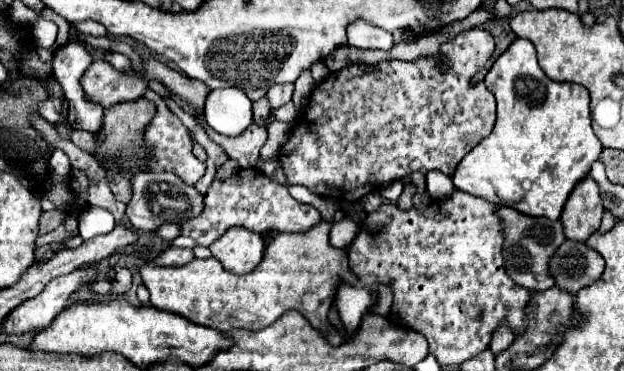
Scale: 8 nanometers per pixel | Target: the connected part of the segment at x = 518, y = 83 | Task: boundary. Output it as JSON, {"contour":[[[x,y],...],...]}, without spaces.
{"contour":[[[516,38],[508,50],[498,56],[486,74],[486,88],[496,96],[498,118],[490,136],[476,144],[458,164],[456,172],[452,174],[454,186],[472,196],[490,200],[492,204],[504,202],[528,216],[546,216],[550,220],[560,218],[568,194],[602,154],[602,144],[590,126],[588,90],[574,82],[550,80],[538,66],[534,44],[526,38]]]}

